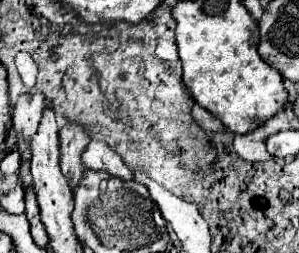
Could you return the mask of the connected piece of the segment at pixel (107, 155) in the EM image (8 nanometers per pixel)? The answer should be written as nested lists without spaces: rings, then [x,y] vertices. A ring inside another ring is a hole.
[[[91,140],[87,144],[87,148],[83,150],[81,160],[83,160],[85,168],[107,170],[111,176],[117,176],[117,178],[123,178],[123,180],[133,178],[133,172],[125,166],[121,156],[109,144],[105,144],[101,140]]]

